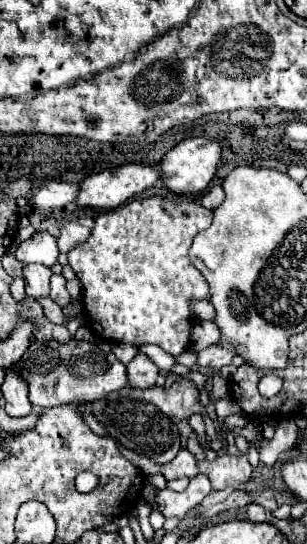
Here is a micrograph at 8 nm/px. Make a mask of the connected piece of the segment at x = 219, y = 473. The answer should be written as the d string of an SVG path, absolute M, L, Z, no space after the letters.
M237 437L235 445L241 455L223 455L213 461L201 461L199 471L209 477L213 489L237 489L251 479L251 465L247 461L247 439Z

